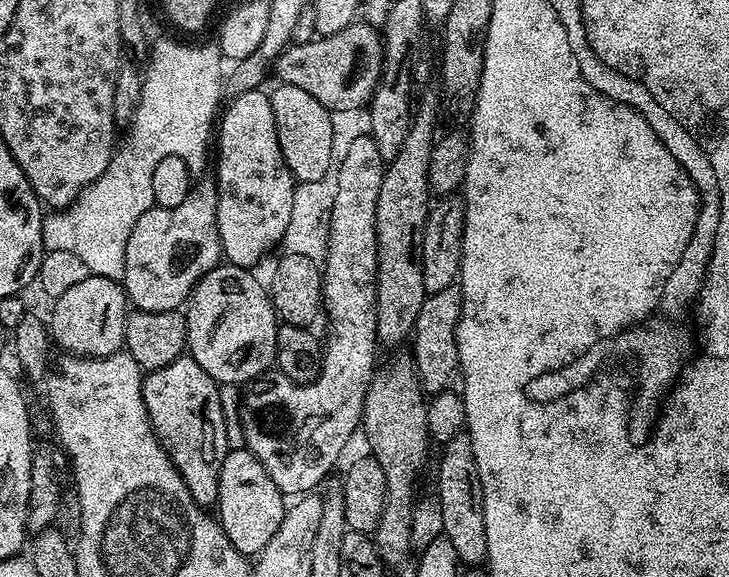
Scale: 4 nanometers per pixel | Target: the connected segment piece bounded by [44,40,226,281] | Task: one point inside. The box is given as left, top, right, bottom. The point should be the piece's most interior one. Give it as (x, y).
(180, 94)

